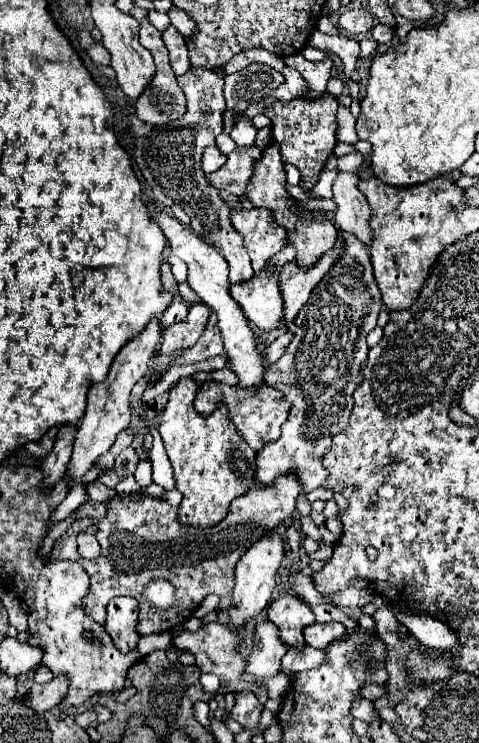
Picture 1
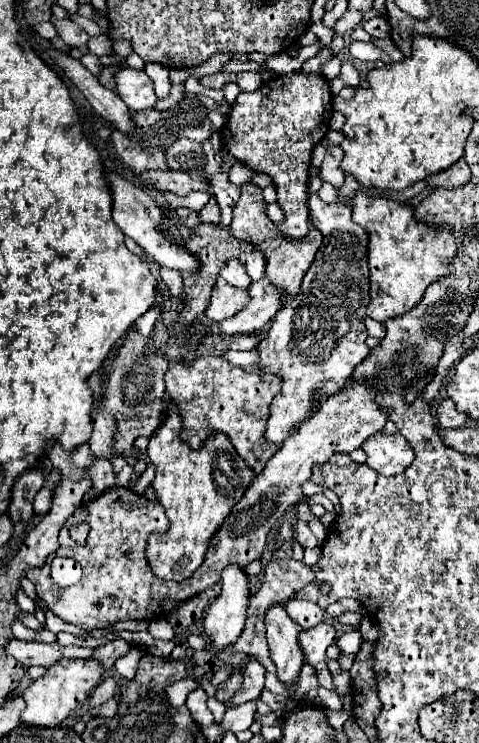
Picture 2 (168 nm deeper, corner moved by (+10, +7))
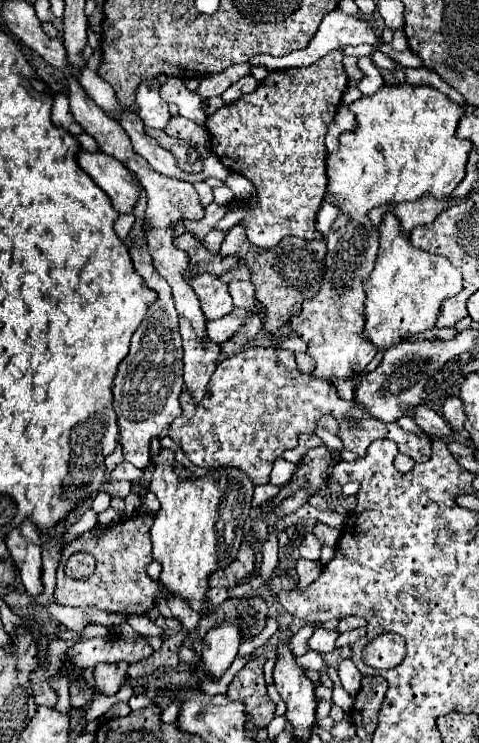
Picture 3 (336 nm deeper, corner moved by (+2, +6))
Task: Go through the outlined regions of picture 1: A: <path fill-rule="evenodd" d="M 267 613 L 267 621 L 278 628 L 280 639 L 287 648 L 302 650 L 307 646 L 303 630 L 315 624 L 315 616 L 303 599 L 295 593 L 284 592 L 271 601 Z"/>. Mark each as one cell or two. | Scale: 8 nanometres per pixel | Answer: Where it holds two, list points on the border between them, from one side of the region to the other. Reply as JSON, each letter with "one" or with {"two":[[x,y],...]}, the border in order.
{"A":"one"}

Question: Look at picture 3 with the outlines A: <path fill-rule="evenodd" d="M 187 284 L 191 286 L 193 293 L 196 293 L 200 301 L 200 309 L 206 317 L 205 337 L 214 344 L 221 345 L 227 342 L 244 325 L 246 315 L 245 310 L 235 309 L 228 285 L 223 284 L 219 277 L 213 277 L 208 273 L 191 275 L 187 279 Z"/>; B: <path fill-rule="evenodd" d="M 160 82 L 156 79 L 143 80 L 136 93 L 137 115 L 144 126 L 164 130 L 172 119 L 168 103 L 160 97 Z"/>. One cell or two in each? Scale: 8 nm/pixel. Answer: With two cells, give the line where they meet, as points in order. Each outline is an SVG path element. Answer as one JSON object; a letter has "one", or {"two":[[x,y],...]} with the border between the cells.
{"A":{"two":[[234,309],[221,317],[207,321]]},"B":"one"}

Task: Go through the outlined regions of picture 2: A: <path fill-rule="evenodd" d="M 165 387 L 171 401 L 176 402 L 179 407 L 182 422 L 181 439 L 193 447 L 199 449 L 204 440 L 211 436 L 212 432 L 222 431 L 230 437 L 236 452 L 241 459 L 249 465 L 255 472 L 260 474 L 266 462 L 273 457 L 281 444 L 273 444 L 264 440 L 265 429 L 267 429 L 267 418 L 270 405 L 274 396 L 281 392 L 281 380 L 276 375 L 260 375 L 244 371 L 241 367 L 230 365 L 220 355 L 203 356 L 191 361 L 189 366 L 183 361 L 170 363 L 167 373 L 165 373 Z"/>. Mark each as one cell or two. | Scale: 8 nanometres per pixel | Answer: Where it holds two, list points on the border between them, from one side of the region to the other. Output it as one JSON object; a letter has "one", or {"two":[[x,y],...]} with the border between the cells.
{"A":"one"}

